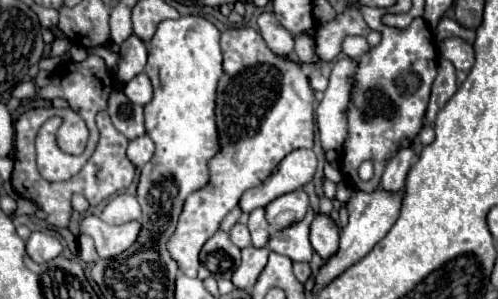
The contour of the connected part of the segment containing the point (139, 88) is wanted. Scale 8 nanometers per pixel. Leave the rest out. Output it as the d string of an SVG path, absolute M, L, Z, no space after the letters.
M137 74L131 82L125 84L125 94L131 102L145 106L153 98L153 86L147 74Z

